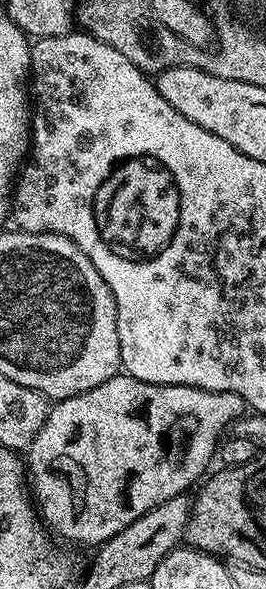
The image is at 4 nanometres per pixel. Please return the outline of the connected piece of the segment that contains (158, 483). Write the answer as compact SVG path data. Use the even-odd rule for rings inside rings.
M117 373L80 395L58 400L48 410L42 429L35 434L25 455L29 487L44 524L60 540L84 543L92 549L107 543L125 525L133 525L149 509L190 492L190 487L194 488L204 478L203 470L214 455L216 458L223 426L243 404L241 396L230 395L228 391L212 393L197 387L146 383L126 373Z

